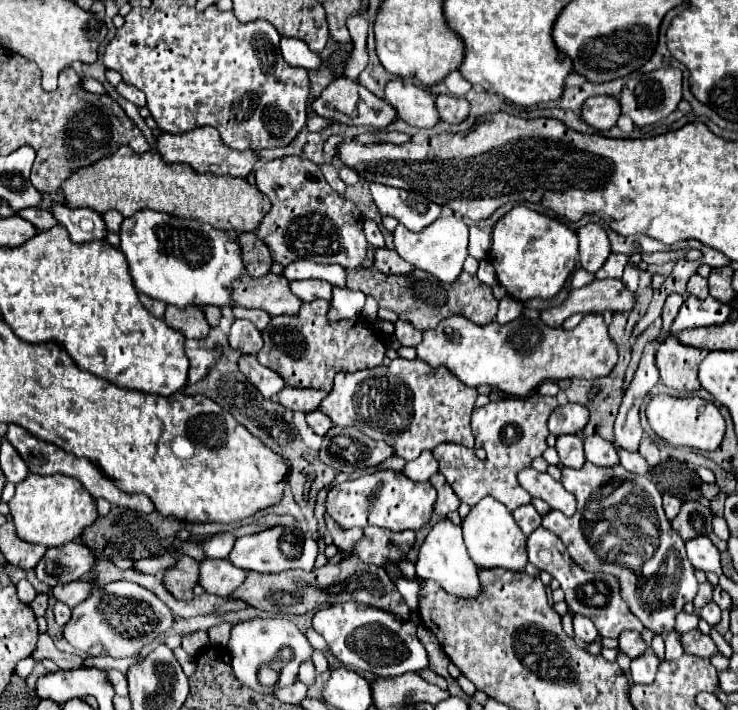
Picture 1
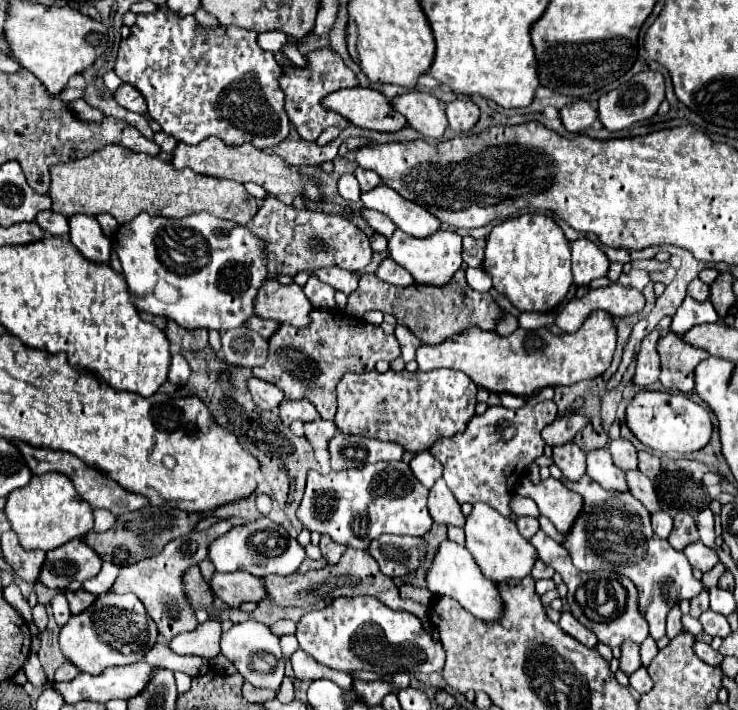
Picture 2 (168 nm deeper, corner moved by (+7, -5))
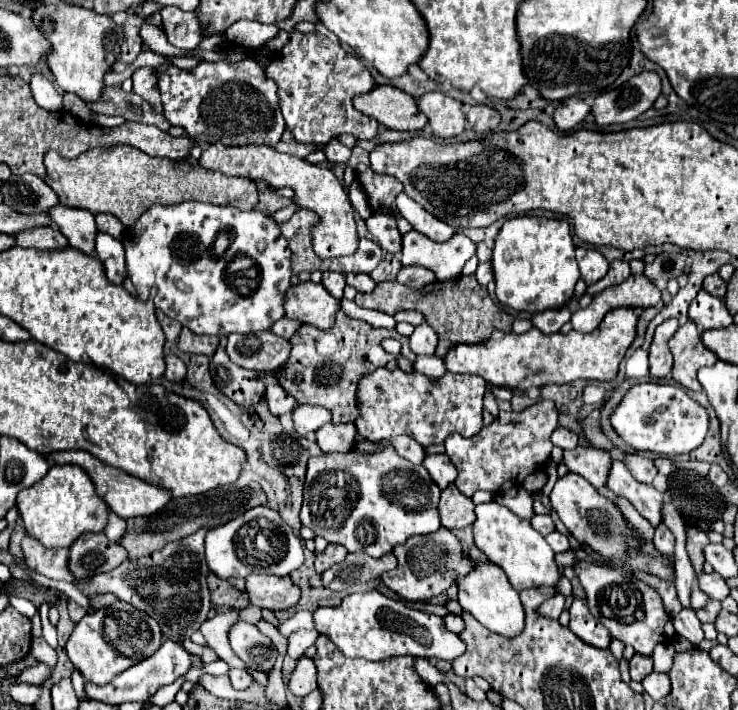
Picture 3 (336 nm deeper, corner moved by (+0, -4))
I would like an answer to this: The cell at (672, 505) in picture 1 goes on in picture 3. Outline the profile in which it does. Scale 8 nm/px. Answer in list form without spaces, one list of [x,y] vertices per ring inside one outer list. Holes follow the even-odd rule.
[[[662,522],[656,526],[654,548],[656,548],[660,554],[664,554],[664,556],[668,556],[668,554],[674,552],[674,534],[672,534],[672,532],[666,528],[666,524],[662,524]]]

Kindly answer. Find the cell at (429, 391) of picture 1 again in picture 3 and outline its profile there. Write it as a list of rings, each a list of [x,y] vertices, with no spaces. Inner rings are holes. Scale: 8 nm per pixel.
[[[376,368],[364,374],[356,388],[356,406],[360,416],[354,420],[358,434],[364,440],[380,442],[398,434],[414,438],[424,448],[442,444],[448,434],[458,432],[470,438],[482,430],[482,398],[486,382],[474,374],[446,372],[442,378],[432,380],[420,372],[402,372],[400,368]]]

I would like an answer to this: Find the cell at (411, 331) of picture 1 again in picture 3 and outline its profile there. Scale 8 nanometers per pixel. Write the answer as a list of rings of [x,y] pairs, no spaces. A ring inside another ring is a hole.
[[[428,324],[416,326],[412,336],[410,336],[410,348],[416,356],[420,356],[420,354],[432,356],[434,350],[436,350],[436,342],[438,342],[438,336]]]

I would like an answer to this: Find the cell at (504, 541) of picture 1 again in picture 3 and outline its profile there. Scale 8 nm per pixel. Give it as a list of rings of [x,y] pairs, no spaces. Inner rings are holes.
[[[488,502],[488,504],[478,504],[476,506],[476,522],[474,522],[474,544],[486,554],[486,558],[500,566],[510,584],[520,592],[524,588],[534,588],[534,586],[554,586],[560,578],[560,570],[554,562],[554,552],[546,544],[544,536],[538,534],[532,526],[530,520],[518,518],[512,514],[506,506],[498,502]]]

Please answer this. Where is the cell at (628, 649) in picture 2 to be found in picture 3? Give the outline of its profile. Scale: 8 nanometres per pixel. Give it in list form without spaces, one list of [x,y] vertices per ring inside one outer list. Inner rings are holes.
[[[636,652],[632,656],[632,660],[630,660],[630,676],[632,676],[632,680],[640,682],[648,672],[652,672],[652,658]]]

